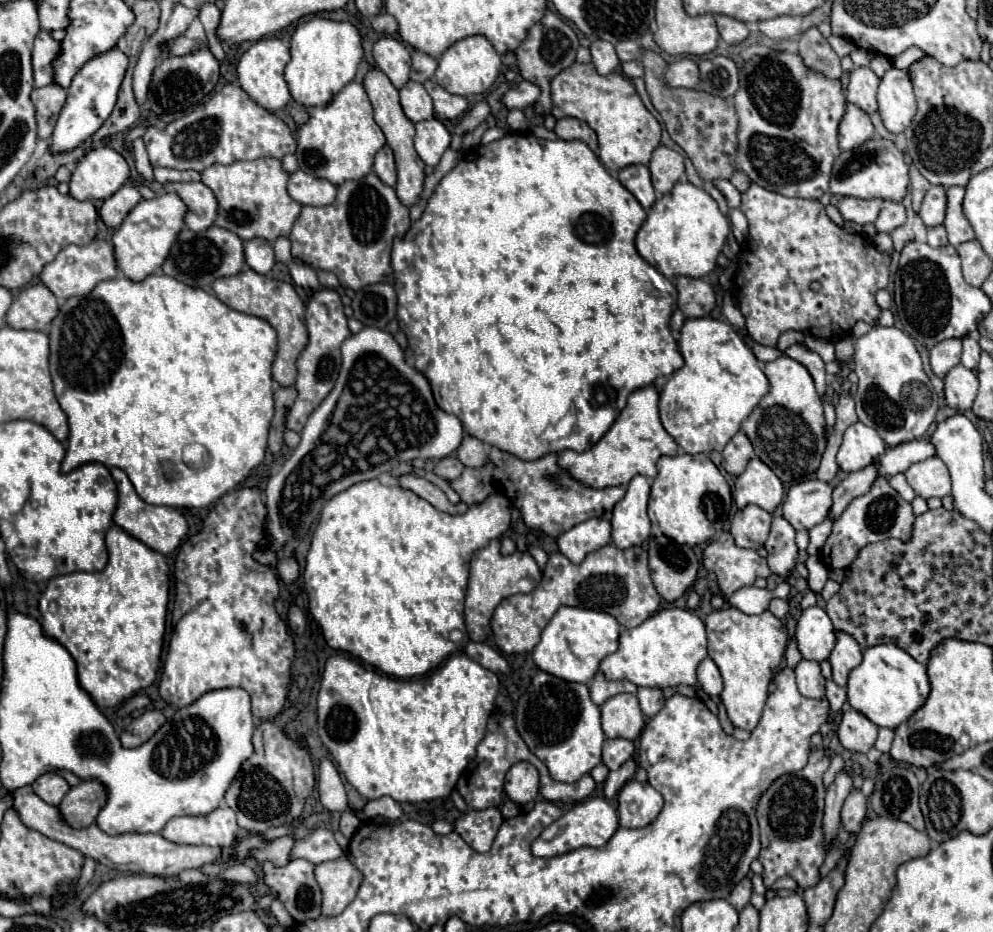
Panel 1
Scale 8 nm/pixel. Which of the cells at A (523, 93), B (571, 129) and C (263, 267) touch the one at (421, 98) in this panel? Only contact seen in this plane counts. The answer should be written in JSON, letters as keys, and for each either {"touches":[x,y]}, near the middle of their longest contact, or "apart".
{"A":"apart","B":"apart","C":"apart"}

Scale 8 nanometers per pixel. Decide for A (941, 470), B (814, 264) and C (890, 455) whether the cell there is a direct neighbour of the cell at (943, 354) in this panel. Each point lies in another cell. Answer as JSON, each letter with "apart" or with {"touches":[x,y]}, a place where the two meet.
{"A":"apart","B":"apart","C":"apart"}

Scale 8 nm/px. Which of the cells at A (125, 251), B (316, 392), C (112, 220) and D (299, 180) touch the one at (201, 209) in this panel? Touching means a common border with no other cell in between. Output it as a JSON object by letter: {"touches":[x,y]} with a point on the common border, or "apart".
{"A":{"touches":[184,203]},"B":"apart","C":"apart","D":"apart"}

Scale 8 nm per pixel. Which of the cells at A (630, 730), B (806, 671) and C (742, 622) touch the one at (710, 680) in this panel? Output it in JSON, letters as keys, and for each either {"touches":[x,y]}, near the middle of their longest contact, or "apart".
{"A":"apart","B":"apart","C":{"touches":[720,674]}}

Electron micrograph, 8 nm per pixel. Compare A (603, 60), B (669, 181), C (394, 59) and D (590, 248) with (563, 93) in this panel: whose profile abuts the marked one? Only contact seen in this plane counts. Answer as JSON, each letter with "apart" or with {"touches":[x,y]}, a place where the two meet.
{"A":{"touches":[600,73]},"B":{"touches":[652,153]},"C":"apart","D":{"touches":[604,165]}}

